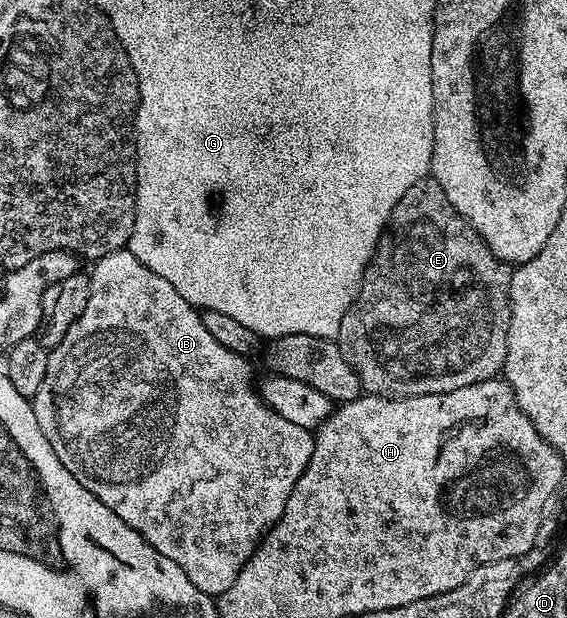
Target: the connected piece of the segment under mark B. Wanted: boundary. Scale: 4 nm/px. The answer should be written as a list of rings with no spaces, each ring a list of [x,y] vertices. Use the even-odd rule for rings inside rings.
[[[122,249],[115,253],[107,253],[102,259],[96,260],[92,267],[93,271],[91,270],[89,275],[91,297],[87,301],[87,309],[83,309],[83,313],[79,313],[75,325],[71,325],[71,329],[67,329],[67,337],[63,337],[61,344],[49,351],[47,377],[43,377],[43,385],[39,385],[39,393],[35,393],[31,400],[35,421],[39,421],[39,429],[43,429],[43,437],[47,437],[47,441],[51,441],[51,449],[55,449],[55,457],[59,457],[59,461],[63,461],[63,465],[67,465],[67,469],[73,474],[75,481],[79,481],[79,485],[83,485],[83,489],[95,493],[95,497],[99,497],[99,501],[103,501],[103,505],[107,505],[107,509],[111,509],[111,513],[115,513],[124,523],[131,525],[131,529],[140,533],[156,551],[163,553],[163,557],[171,557],[171,561],[175,561],[175,565],[179,565],[179,569],[183,569],[183,573],[187,573],[187,577],[191,581],[191,585],[195,585],[195,589],[216,597],[227,589],[231,589],[235,577],[239,577],[243,565],[252,557],[253,551],[261,542],[265,532],[281,519],[283,509],[287,505],[287,497],[291,493],[291,489],[295,489],[295,481],[299,481],[303,469],[307,469],[307,463],[311,461],[314,432],[303,429],[303,425],[294,425],[292,421],[287,421],[279,413],[275,413],[275,409],[267,406],[261,400],[258,388],[255,386],[255,379],[253,383],[253,367],[249,364],[250,360],[239,353],[231,353],[231,349],[219,345],[219,341],[215,341],[215,337],[211,337],[207,325],[203,325],[201,311],[192,307],[181,296],[179,289],[175,289],[175,285],[171,285],[171,281],[159,277],[159,273],[151,273],[151,269],[147,269],[147,265],[143,265],[143,261],[139,261],[139,257],[135,257],[127,249]]]

